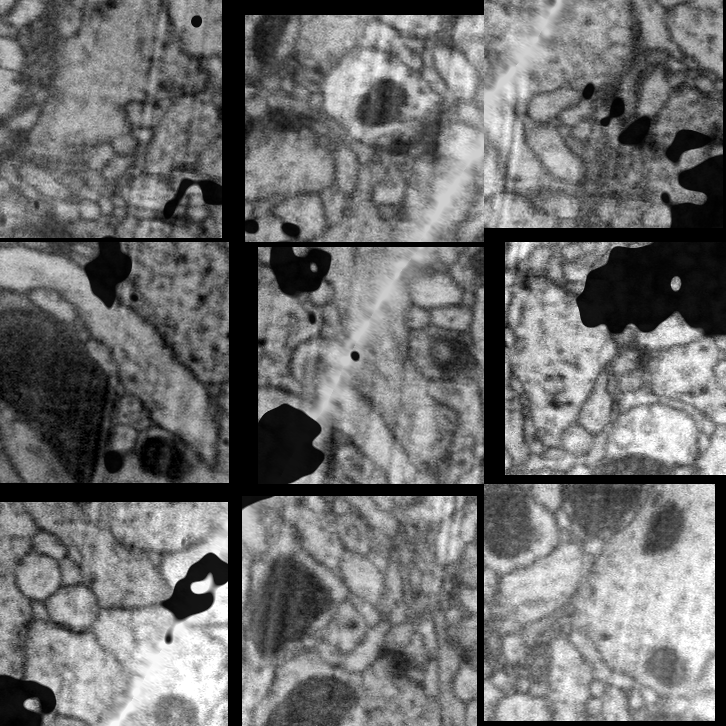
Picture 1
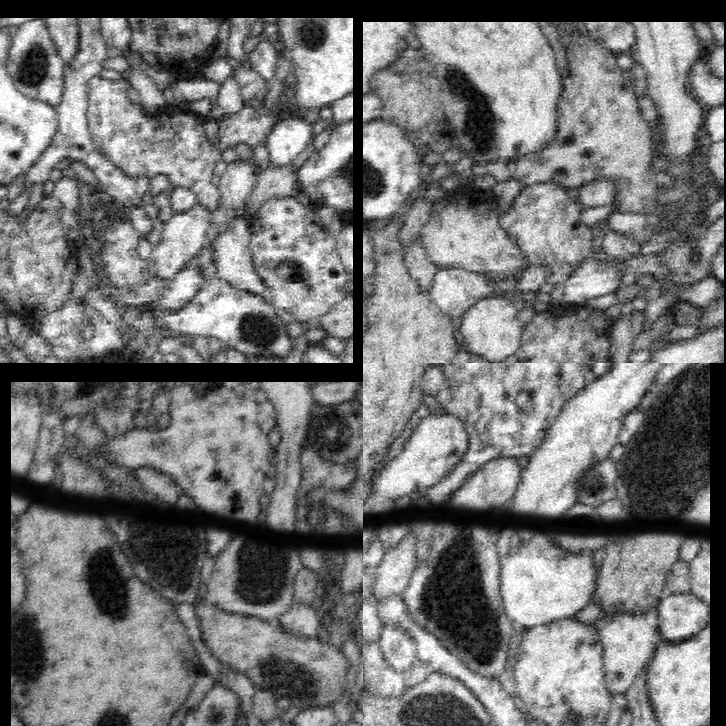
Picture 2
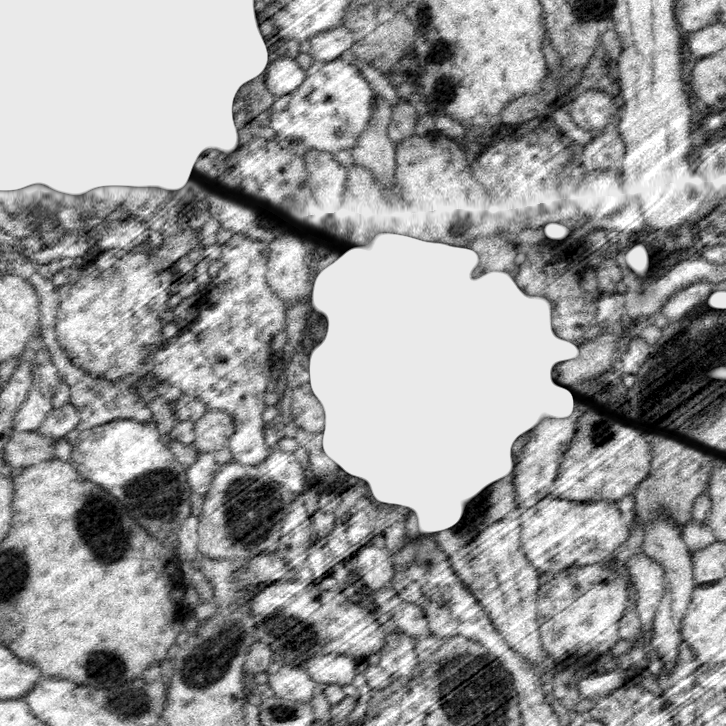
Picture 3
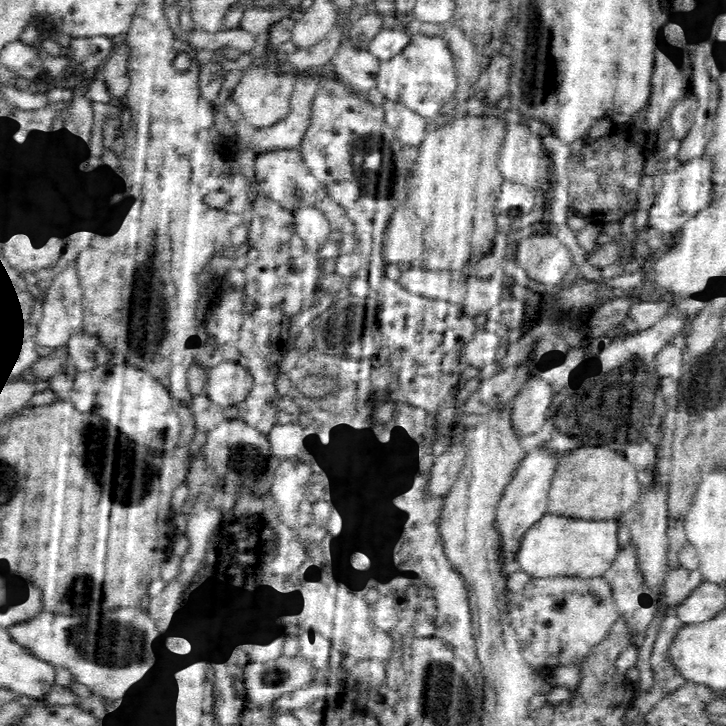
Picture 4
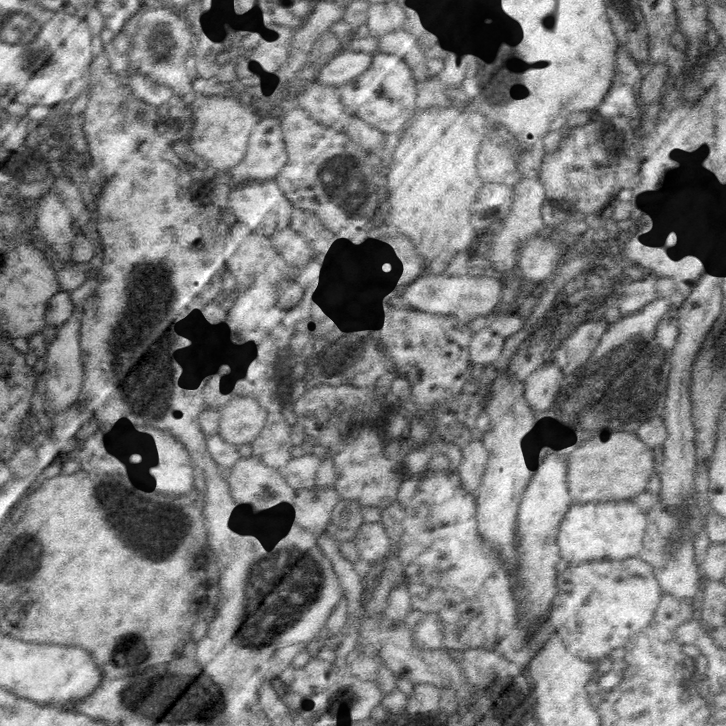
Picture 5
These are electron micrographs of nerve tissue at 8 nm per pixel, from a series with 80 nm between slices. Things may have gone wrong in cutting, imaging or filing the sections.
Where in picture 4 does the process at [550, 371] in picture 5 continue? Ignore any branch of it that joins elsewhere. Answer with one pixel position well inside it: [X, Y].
[529, 407]

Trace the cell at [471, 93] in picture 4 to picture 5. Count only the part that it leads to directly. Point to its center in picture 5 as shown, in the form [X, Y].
[400, 43]

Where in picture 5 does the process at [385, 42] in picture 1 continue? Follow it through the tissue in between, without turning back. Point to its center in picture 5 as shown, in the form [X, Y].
[382, 18]

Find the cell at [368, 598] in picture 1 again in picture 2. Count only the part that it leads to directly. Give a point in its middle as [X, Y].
[392, 577]

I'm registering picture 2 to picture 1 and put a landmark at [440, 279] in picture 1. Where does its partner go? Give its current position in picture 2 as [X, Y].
[313, 353]

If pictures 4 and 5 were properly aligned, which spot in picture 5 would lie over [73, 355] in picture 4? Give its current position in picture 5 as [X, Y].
[81, 421]

